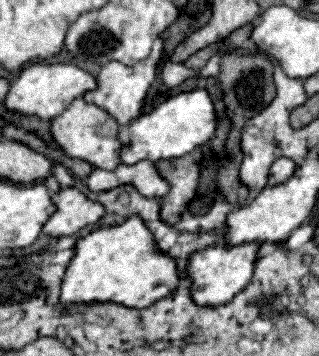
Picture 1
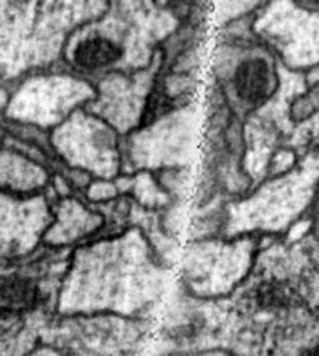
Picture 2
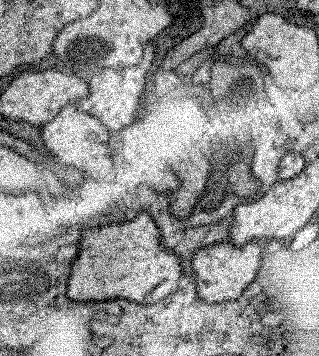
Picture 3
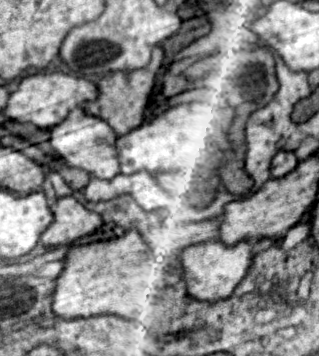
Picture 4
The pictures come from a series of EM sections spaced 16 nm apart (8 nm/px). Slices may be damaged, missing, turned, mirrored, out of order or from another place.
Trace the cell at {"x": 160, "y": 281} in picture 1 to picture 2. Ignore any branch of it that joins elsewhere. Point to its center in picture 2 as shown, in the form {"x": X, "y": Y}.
{"x": 116, "y": 276}

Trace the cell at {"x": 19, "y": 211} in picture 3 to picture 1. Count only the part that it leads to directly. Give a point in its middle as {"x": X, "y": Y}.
{"x": 13, "y": 217}

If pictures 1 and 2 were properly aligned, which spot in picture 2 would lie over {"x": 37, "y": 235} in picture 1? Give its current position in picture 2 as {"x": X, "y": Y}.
{"x": 36, "y": 245}

